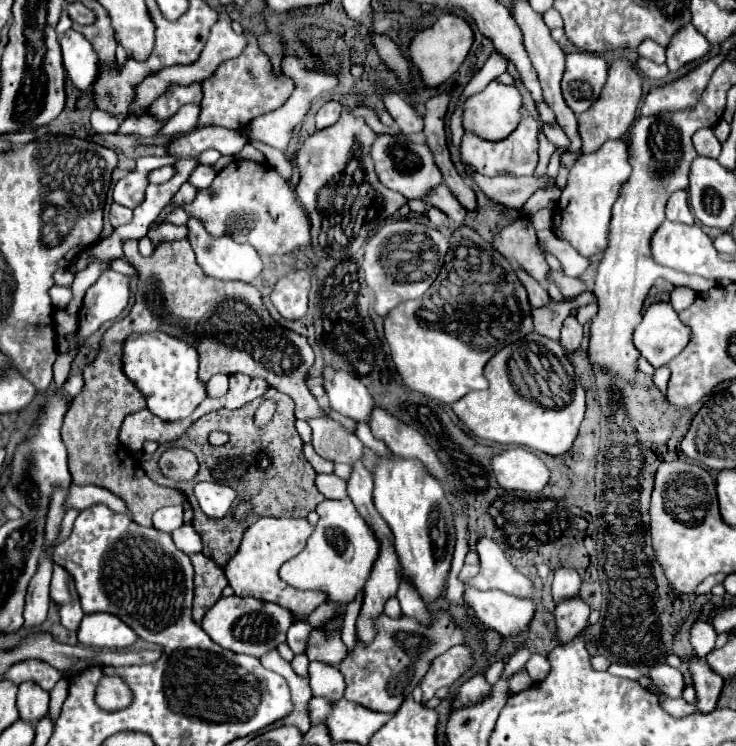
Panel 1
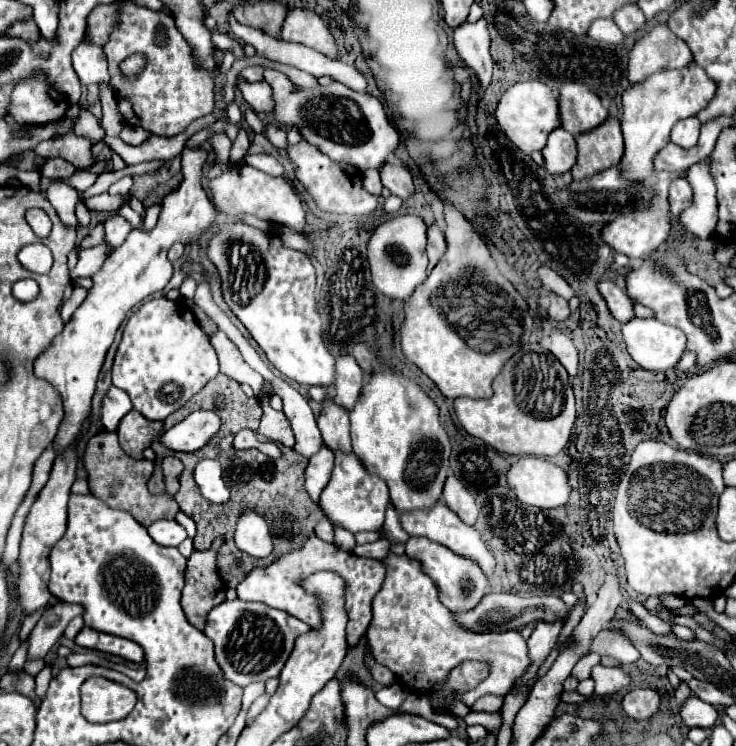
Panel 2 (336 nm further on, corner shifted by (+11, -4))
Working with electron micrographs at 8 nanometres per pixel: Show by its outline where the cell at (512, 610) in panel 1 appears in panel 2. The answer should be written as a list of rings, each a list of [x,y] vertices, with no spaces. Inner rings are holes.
[[[421,536],[409,538],[405,546],[407,546],[407,556],[421,562],[421,570],[435,582],[435,586],[439,588],[439,598],[449,610],[465,612],[481,602],[481,598],[485,596],[487,578],[483,570],[477,566],[477,562],[473,562],[471,558],[461,558],[459,554],[453,554],[453,550],[449,550],[447,546],[429,542],[429,538]]]

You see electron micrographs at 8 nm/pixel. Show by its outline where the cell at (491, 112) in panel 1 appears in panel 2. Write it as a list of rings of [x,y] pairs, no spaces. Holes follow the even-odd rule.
[[[529,80],[529,82],[519,82],[513,84],[501,98],[497,106],[497,122],[507,134],[507,138],[519,148],[525,150],[525,154],[537,152],[545,148],[545,142],[549,134],[561,126],[559,110],[557,110],[557,94],[549,86],[541,84],[539,80]]]

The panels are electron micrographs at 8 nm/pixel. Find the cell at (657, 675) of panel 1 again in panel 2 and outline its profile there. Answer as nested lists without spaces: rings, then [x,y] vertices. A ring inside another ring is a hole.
[[[691,696],[683,704],[679,714],[681,714],[683,722],[687,724],[687,728],[703,728],[703,730],[709,730],[715,724],[717,716],[719,716],[717,710],[711,704],[699,700],[697,696]]]

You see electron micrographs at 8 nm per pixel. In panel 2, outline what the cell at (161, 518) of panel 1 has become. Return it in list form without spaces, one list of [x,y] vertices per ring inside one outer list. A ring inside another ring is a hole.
[[[157,520],[147,530],[149,536],[161,546],[179,546],[187,538],[185,528],[175,520]]]

